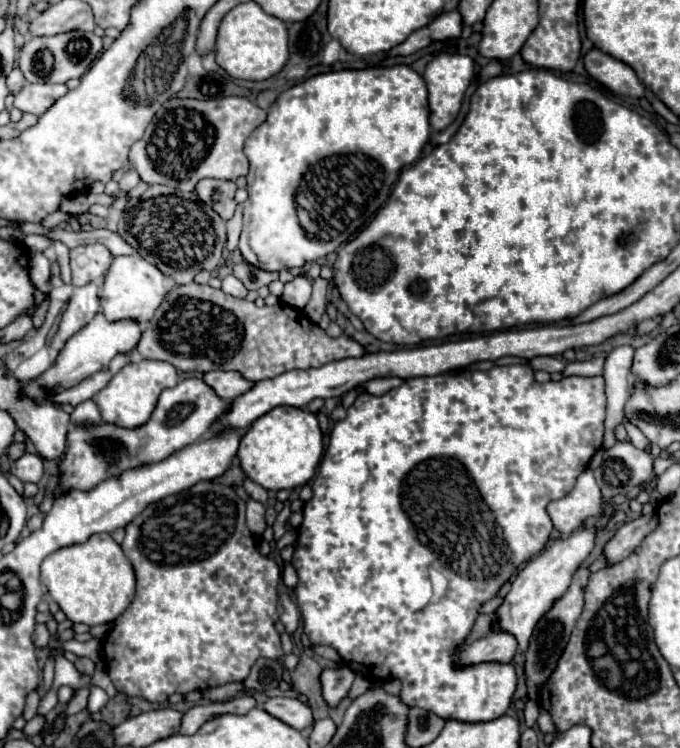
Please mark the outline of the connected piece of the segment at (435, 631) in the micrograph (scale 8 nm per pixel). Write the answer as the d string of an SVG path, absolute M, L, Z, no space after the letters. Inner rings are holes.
M508 365L508 367L492 367L488 371L472 371L472 373L462 373L462 375L434 375L434 377L426 377L426 379L406 379L400 387L396 389L390 389L386 395L380 395L380 397L374 397L374 395L360 395L352 407L348 409L348 415L344 421L338 421L330 433L330 441L328 441L328 447L326 447L326 453L324 453L324 459L320 463L320 469L316 473L316 479L312 483L312 491L314 491L314 497L304 505L304 521L302 525L298 527L298 541L296 541L296 551L294 551L294 557L292 557L292 565L298 573L298 585L294 589L294 595L296 595L296 603L298 603L298 609L302 613L302 619L304 619L304 633L310 637L312 643L320 643L320 645L330 645L334 647L344 663L358 675L366 677L368 681L388 681L388 679L402 679L402 699L410 705L410 707L422 707L426 711L434 711L436 715L442 715L444 719L458 719L458 721L470 721L470 723L476 723L476 721L492 721L492 719L498 719L502 715L506 715L508 707L510 707L510 701L512 701L512 695L514 695L514 689L516 689L516 671L510 663L502 665L502 663L480 663L480 665L474 665L474 667L464 667L464 669L456 669L454 667L454 649L456 645L460 645L464 641L464 637L468 635L472 623L476 621L478 617L478 607L492 599L496 595L496 591L508 581L510 575L514 575L518 571L520 565L524 565L528 559L532 559L534 555L538 555L548 537L550 537L550 531L552 531L552 521L550 521L550 515L546 511L546 505L550 501L556 501L560 497L564 497L566 493L570 493L576 485L576 479L580 475L580 471L584 471L594 455L594 451L598 451L602 447L602 439L604 439L604 417L606 417L606 393L604 393L604 377L602 375L596 375L596 377L580 377L580 375L572 375L572 377L564 377L560 381L548 381L548 383L538 383L534 379L534 371L528 367L528 365ZM428 567L434 567L436 571L440 571L444 577L448 577L448 591L446 595L438 601L438 603L430 603L430 575L428 575Z

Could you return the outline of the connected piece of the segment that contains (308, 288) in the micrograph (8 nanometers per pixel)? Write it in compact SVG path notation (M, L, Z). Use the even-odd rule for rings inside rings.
M296 277L294 281L284 285L284 293L282 293L282 303L292 307L292 309L304 309L310 301L312 295L312 281L304 279L304 277Z

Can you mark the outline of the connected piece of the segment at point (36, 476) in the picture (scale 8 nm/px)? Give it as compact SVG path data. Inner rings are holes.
M24 453L20 459L10 463L10 471L12 475L16 475L22 483L30 481L30 483L38 483L42 477L42 457L36 453Z

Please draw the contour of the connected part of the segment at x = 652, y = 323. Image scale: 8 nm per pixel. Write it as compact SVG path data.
M662 317L646 319L646 321L642 321L642 323L640 323L640 325L634 329L634 333L636 333L636 335L650 335L650 333L654 333L654 331L658 329L660 321L662 321Z

